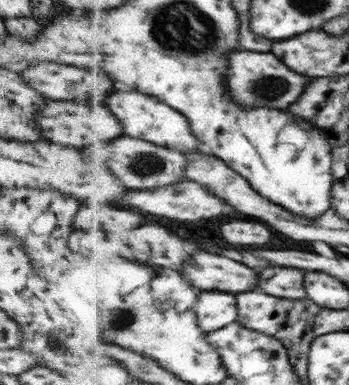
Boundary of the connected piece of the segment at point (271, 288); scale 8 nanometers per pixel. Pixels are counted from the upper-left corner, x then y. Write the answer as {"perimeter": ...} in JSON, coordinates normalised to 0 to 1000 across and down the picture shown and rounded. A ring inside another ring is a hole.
{"perimeter":[[[756,699],[756,735],[745,735],[745,751],[797,766],[797,771],[831,771],[831,777],[877,777],[877,709],[860,699]]]}

